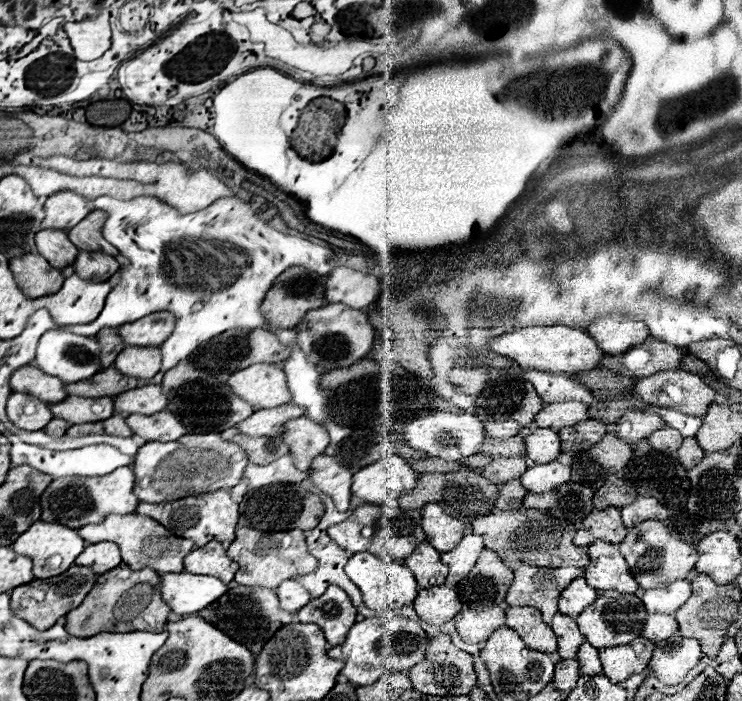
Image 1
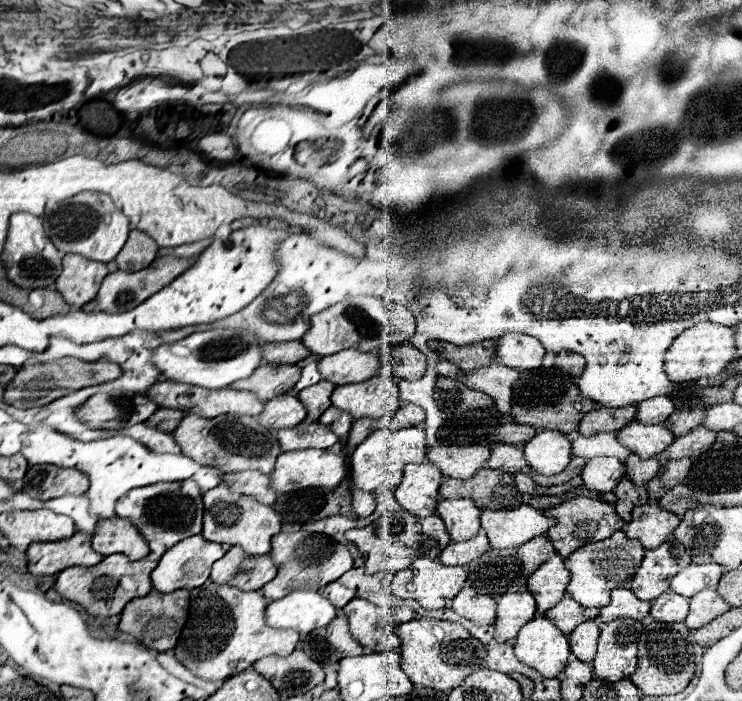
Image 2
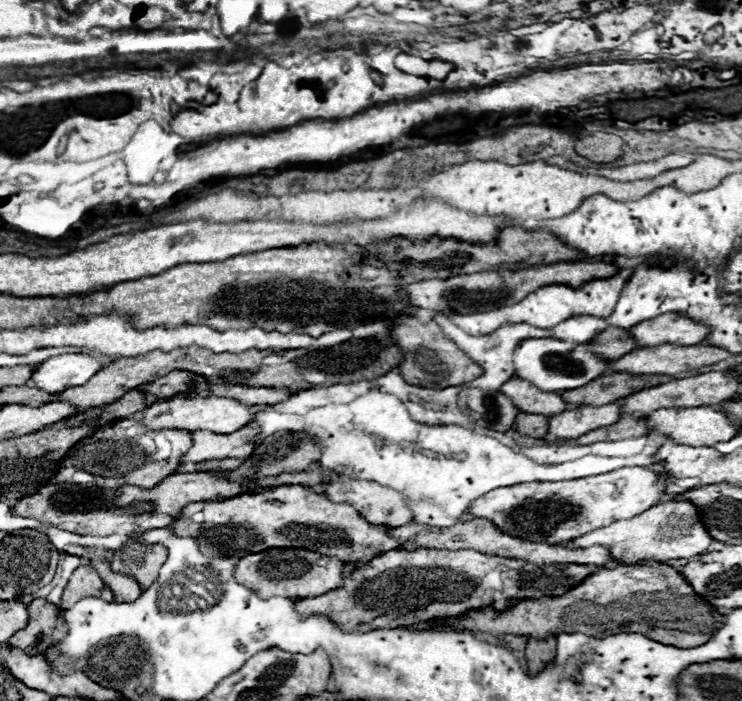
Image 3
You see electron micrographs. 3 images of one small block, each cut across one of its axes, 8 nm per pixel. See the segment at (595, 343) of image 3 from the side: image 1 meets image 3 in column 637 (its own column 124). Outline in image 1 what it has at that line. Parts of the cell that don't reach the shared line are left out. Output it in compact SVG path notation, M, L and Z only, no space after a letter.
M106 328L100 330L100 334L96 336L100 342L100 354L102 354L102 366L108 368L110 364L114 364L116 356L126 348L126 344L122 342L122 338L118 336L116 328Z

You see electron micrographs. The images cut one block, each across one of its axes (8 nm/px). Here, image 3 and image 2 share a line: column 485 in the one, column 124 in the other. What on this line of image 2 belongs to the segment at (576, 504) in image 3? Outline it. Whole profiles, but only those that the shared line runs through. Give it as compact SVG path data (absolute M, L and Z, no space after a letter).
M164 482L130 490L118 500L116 516L128 518L146 538L152 554L160 558L164 550L172 548L176 542L202 532L202 516L204 516L202 490L196 486L196 482Z

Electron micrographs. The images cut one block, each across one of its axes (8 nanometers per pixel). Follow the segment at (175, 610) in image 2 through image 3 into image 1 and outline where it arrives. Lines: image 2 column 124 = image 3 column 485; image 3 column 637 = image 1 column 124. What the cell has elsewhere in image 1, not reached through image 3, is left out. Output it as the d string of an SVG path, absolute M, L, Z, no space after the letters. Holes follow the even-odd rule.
M118 566L106 574L100 574L96 586L88 596L84 598L82 606L66 614L66 630L74 636L94 636L100 632L128 632L128 630L148 630L148 632L162 632L168 620L168 614L172 612L168 604L160 600L160 574L152 568L144 570L130 570L128 566ZM146 596L152 598L149 604L142 606L128 606L128 600L134 604L138 598L146 600ZM156 600L156 606L154 606ZM160 600L160 602L158 602ZM147 606L147 607L146 607ZM136 616L142 616L136 617ZM135 618L135 619L134 619Z

